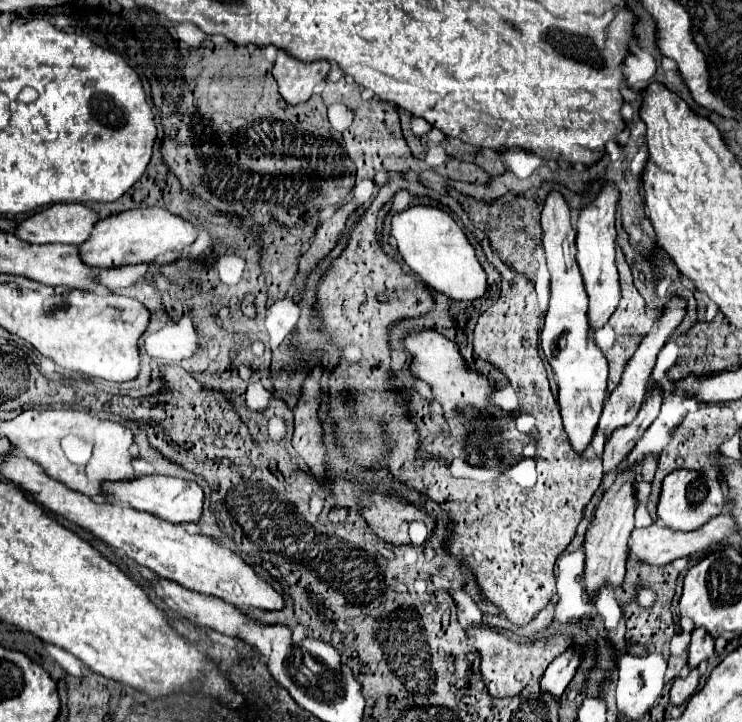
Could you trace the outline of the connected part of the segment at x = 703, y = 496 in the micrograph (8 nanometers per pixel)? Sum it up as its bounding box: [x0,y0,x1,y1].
[658,470,724,530]

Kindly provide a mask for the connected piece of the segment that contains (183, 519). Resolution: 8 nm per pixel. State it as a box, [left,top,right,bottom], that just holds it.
[104,476,204,524]

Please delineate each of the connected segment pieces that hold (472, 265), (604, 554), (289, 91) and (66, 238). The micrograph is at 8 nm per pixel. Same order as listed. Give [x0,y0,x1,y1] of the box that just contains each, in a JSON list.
[[392,206,486,302],[584,472,636,596],[272,50,330,106],[16,204,100,244]]

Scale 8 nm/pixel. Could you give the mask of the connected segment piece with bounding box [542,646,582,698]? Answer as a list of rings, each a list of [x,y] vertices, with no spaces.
[[[570,646],[564,654],[552,660],[552,664],[546,668],[544,678],[542,678],[542,692],[552,694],[554,698],[560,698],[564,688],[570,684],[574,678],[578,666],[582,660],[582,650]]]

